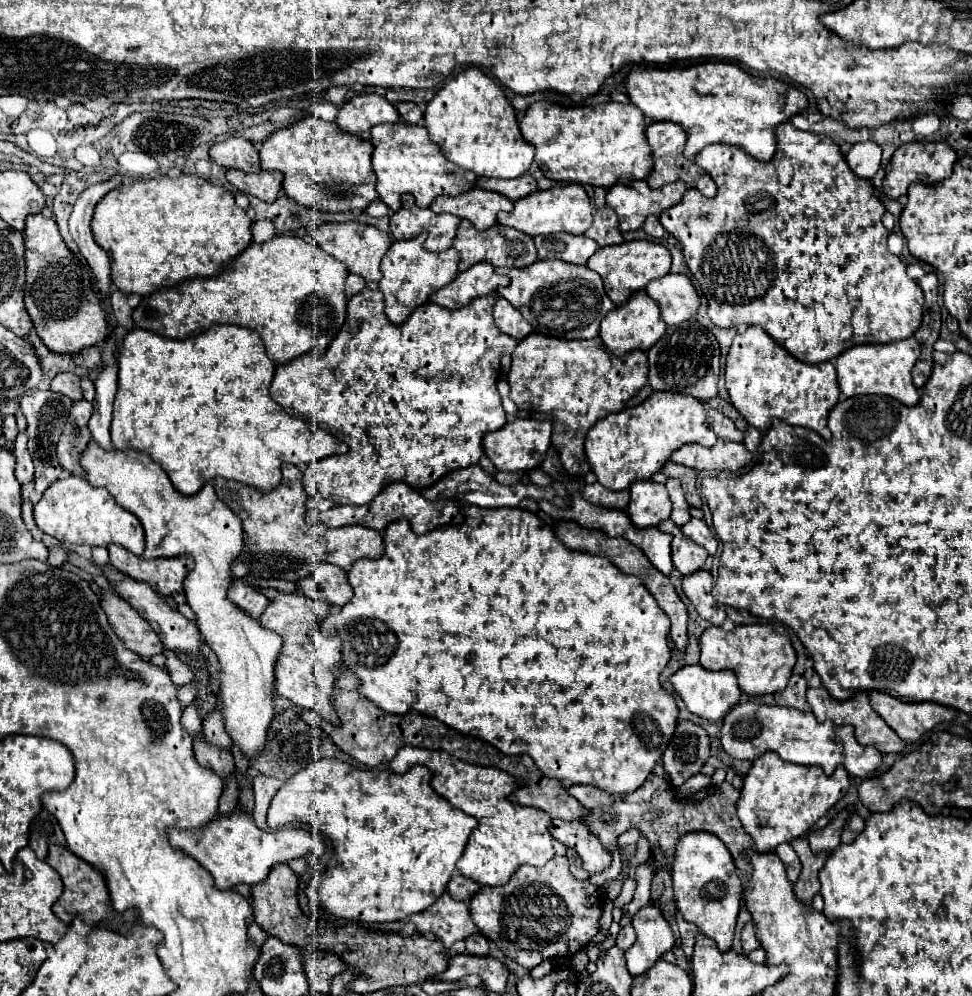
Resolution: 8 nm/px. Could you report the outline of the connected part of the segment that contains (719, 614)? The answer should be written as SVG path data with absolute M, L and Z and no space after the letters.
M698 570L690 576L684 576L682 590L702 620L710 622L712 626L722 626L726 620L726 610L712 596L712 574L708 570Z

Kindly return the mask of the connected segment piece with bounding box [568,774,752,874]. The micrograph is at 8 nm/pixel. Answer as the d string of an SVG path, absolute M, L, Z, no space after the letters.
M650 774L648 780L634 790L632 794L612 794L606 790L600 790L590 784L574 784L568 786L568 792L588 810L588 814L582 818L582 822L590 828L590 832L602 842L602 846L610 848L616 844L618 836L624 834L630 828L638 828L642 836L650 842L650 848L658 848L664 854L664 866L662 870L670 870L674 862L674 848L680 836L686 832L710 832L718 836L726 848L730 850L734 864L740 874L748 872L750 864L744 858L744 848L752 846L752 838L748 832L744 832L740 818L736 814L736 802L740 798L740 790L736 790L732 784L722 782L720 786L706 786L690 796L676 798L672 786L664 786L664 778Z

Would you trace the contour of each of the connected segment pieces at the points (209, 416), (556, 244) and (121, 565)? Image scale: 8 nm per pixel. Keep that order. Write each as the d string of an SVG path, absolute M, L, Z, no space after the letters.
M212 326L210 330L198 334L198 336L192 336L192 338L184 338L184 340L170 340L170 338L160 338L148 330L132 330L128 332L128 336L124 338L122 342L122 350L120 350L120 374L118 374L118 394L116 394L116 400L114 400L114 414L112 414L112 444L118 448L118 450L142 450L146 454L152 456L154 462L160 464L160 468L168 474L168 478L172 480L174 488L182 494L196 494L200 490L200 486L216 476L224 476L228 480L236 480L236 482L242 482L242 484L248 484L248 486L256 486L260 490L272 490L276 488L276 484L280 484L280 464L282 462L288 462L288 464L294 464L298 468L306 468L308 464L320 460L320 458L326 458L326 456L336 456L336 454L344 454L346 452L346 444L338 442L334 436L328 436L326 432L312 432L310 426L304 422L304 420L298 420L298 418L292 418L288 416L268 394L268 388L270 388L270 382L274 378L274 362L266 356L266 348L264 348L264 342L262 338L250 330L250 328L242 328L242 326Z
M548 234L534 238L538 258L556 258L570 264L586 264L588 258L598 250L598 244L588 236L574 236L574 234Z
M108 546L110 564L128 574L130 578L148 582L160 596L172 596L184 590L184 578L188 572L190 556L176 556L176 558L154 558L144 560L122 546Z

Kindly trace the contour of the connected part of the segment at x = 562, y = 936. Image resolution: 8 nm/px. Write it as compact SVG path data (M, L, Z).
M554 856L542 868L520 866L504 886L482 886L470 900L470 916L488 940L492 940L508 958L530 970L544 960L554 960L556 956L570 956L584 950L600 930L598 922L602 916L602 900L598 886L594 886L590 880L576 880L570 874L566 856Z

